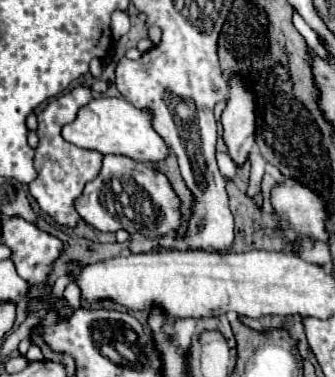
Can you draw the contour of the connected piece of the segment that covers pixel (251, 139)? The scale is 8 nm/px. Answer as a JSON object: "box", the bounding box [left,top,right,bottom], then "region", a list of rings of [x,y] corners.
{"box":[221,79,255,167],"region":[[[229,79],[231,97],[221,115],[223,141],[235,167],[243,167],[255,145],[255,99],[249,87],[239,79]]]}

